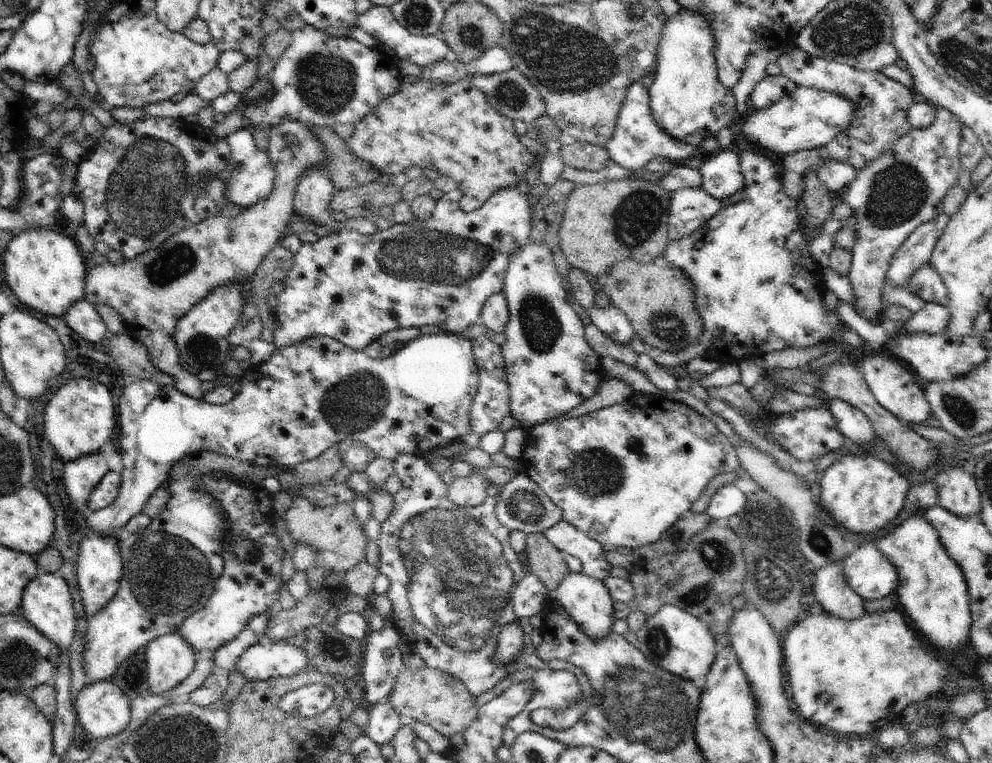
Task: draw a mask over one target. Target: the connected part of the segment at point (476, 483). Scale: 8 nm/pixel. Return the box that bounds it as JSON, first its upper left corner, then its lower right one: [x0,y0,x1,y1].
[447,471,491,509]

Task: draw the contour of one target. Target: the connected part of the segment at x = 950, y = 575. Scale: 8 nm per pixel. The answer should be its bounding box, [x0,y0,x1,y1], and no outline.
[877,516,972,656]

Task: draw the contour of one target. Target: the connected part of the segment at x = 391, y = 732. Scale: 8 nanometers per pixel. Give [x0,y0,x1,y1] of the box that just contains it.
[363,700,404,746]

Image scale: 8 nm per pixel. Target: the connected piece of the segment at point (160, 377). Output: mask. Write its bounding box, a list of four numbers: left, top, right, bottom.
[106,333,174,386]

